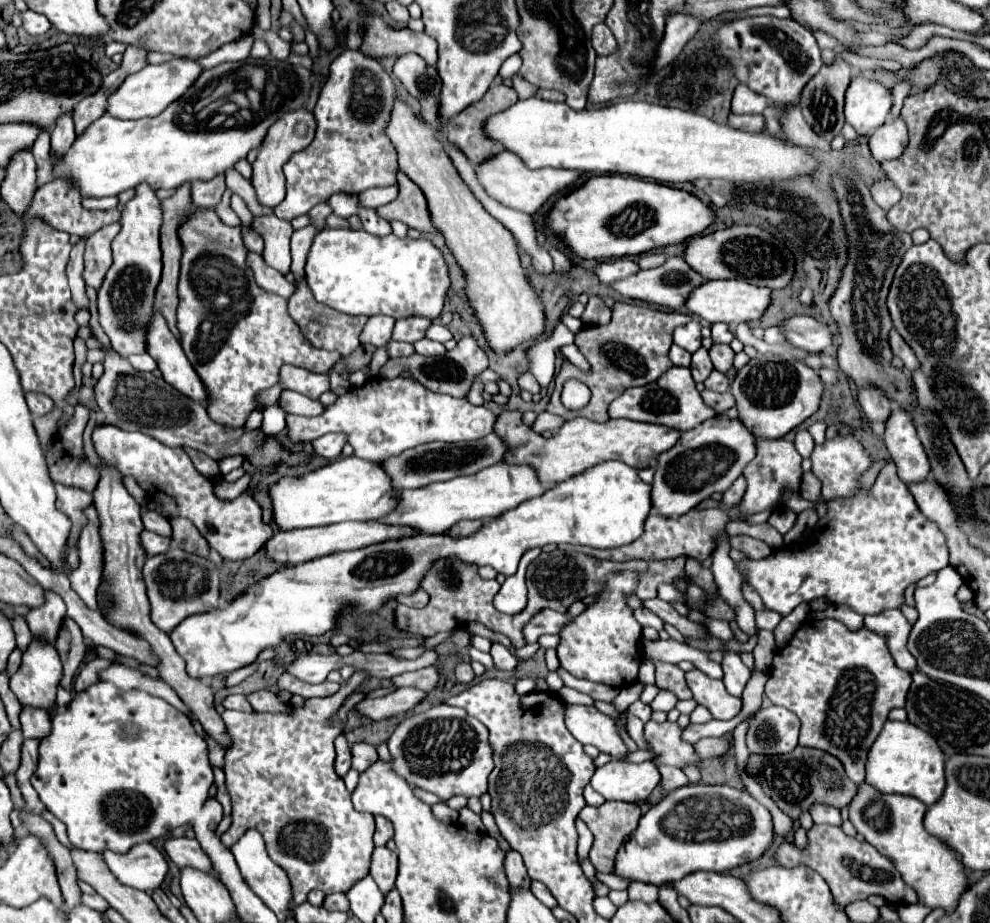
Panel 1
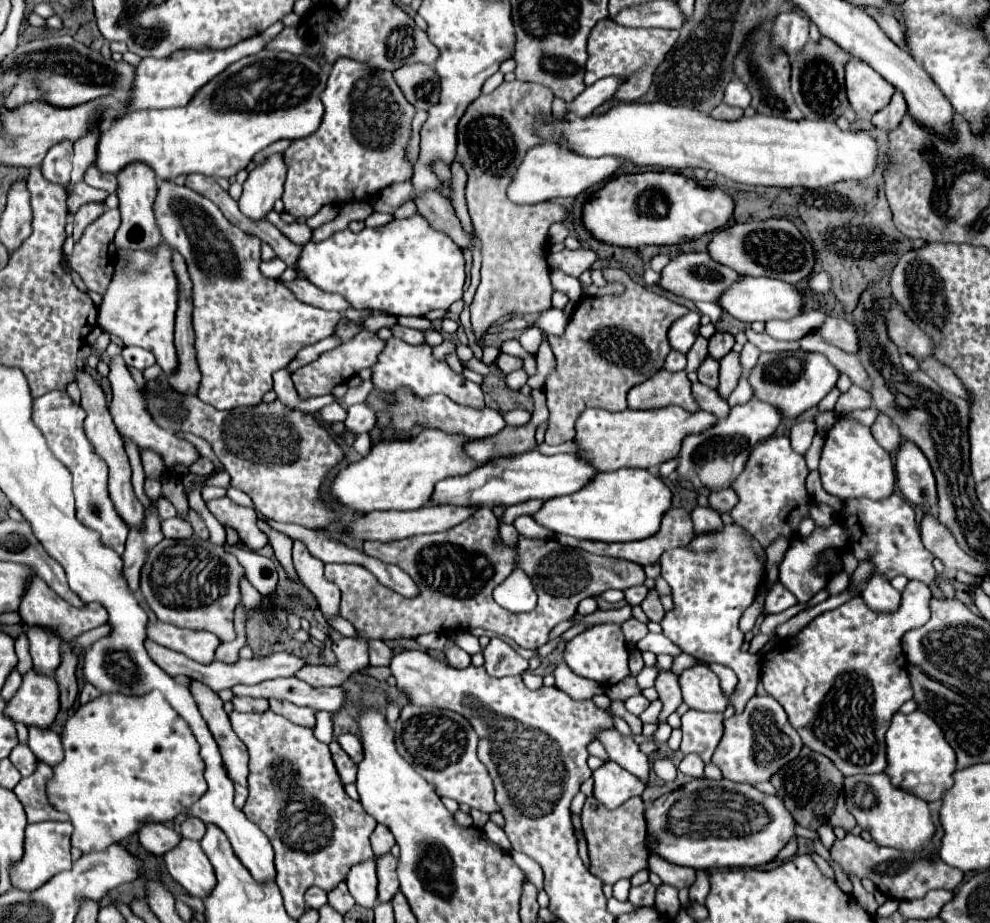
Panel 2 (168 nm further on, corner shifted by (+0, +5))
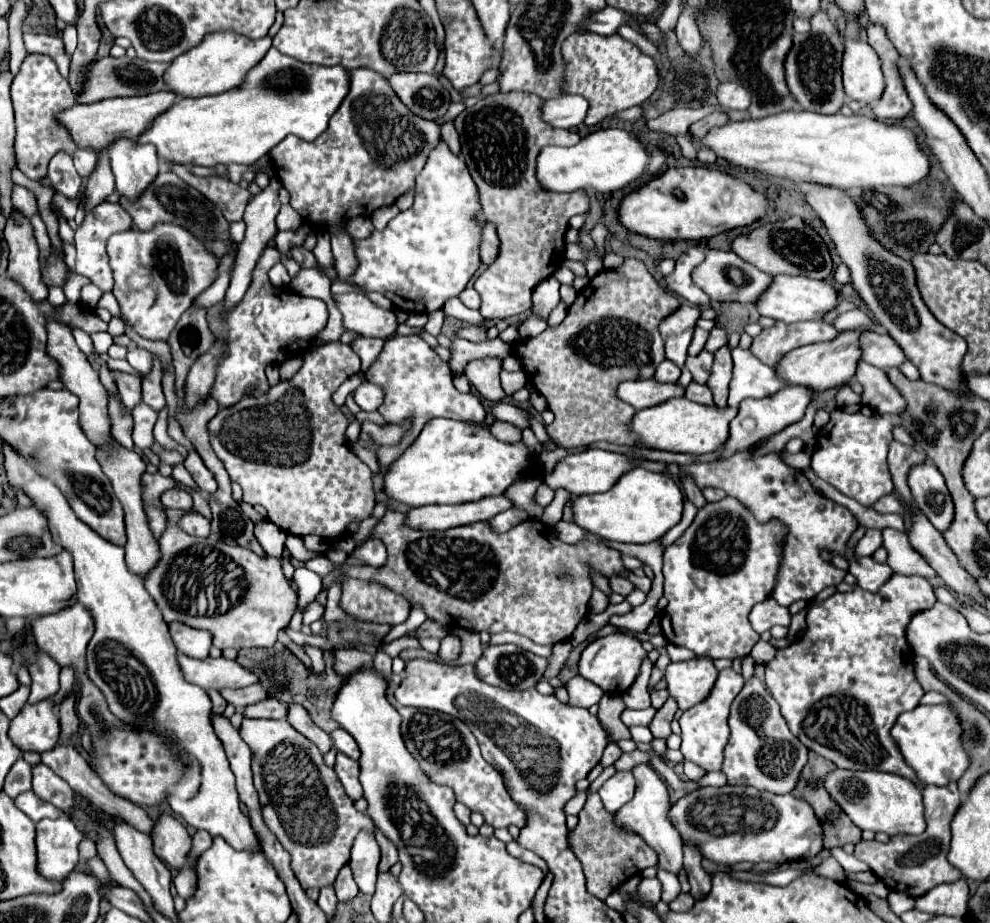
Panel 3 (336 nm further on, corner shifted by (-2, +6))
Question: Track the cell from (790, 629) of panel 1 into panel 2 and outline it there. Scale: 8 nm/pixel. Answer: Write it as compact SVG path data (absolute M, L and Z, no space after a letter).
M829 527L829 529L815 529L815 533L811 537L803 537L801 541L795 541L789 545L787 553L785 553L785 559L781 561L779 565L779 579L783 581L783 585L787 585L787 589L797 597L799 603L807 603L817 591L821 591L829 577L823 577L817 567L815 567L815 557L827 549L827 547L837 547L837 549L843 549L847 545L847 539L849 539L849 531L845 527Z

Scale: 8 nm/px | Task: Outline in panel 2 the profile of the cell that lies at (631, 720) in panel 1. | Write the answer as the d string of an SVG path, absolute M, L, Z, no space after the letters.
M628 676L624 680L625 681L621 681L608 688L607 695L611 700L620 700L625 702L629 697L641 692L637 686L635 677Z

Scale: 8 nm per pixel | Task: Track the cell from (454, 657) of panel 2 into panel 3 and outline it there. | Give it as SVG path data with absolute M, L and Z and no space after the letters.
M445 636L441 640L441 648L439 648L439 658L443 662L453 662L461 656L461 640L457 636Z

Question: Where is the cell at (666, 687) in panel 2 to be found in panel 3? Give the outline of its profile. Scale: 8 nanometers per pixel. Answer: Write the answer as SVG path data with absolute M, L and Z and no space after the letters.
M669 696L667 702L657 710L653 722L649 724L649 730L653 732L655 738L669 738L669 734L671 734L671 720L673 720L675 712L677 712L677 702L673 702L673 698Z

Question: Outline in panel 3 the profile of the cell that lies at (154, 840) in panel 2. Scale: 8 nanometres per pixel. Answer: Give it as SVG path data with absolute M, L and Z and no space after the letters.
M57 744L57 748L51 748L49 752L43 752L43 754L41 754L41 762L47 764L57 776L61 776L81 798L85 798L85 802L89 802L91 806L99 808L101 812L105 812L105 814L109 814L109 816L113 816L113 818L119 818L119 820L123 820L123 822L127 822L127 824L133 824L133 828L137 828L139 832L145 832L145 834L151 836L151 832L153 832L153 828L155 828L155 822L147 816L147 812L145 812L141 806L135 806L135 804L131 804L131 802L127 802L127 800L117 798L115 794L111 794L111 792L105 788L105 784L97 778L97 774L91 770L89 762L87 762L75 748L65 746L65 744Z

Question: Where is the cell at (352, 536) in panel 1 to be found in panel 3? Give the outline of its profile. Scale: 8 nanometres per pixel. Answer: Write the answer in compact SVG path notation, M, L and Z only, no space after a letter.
M493 496L493 498L483 498L465 504L451 504L451 506L419 506L419 508L411 508L405 514L405 518L411 528L445 530L453 526L491 520L495 514L507 508L511 508L511 502L505 496Z

